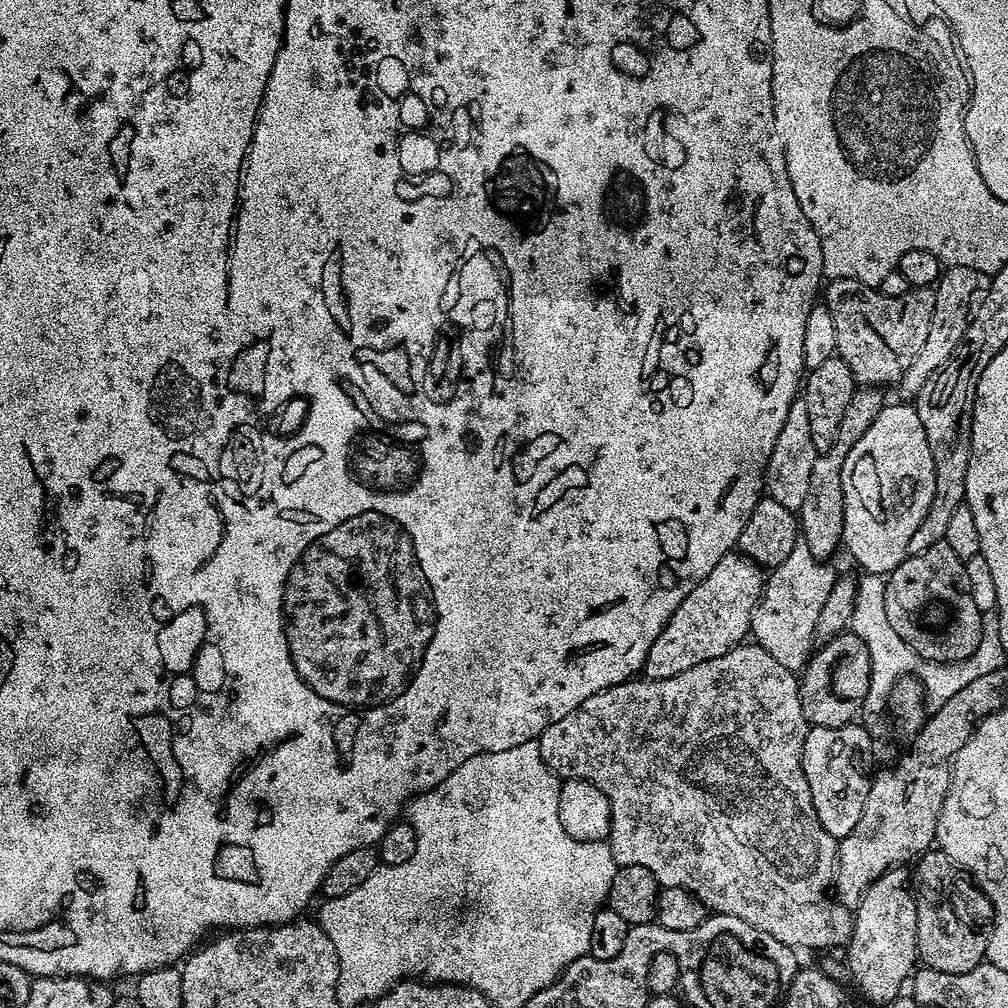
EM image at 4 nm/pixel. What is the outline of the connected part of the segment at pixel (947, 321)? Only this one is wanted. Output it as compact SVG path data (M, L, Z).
M948 266L941 271L940 279L934 285L936 297L934 298L934 318L930 318L930 334L926 334L926 343L922 345L922 350L918 350L918 358L914 358L906 374L902 374L898 385L901 401L915 401L922 386L926 386L928 379L952 357L954 350L966 334L974 305L983 293L990 290L991 281L989 273L982 270L970 270L970 266Z

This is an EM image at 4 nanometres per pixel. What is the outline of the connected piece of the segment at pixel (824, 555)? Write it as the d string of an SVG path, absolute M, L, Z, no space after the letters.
M867 386L857 387L856 393L850 398L850 406L846 406L846 414L842 417L842 426L838 426L838 438L834 438L834 446L830 446L830 450L819 453L814 462L814 471L810 474L810 490L806 490L806 498L802 502L802 506L798 509L798 527L802 537L802 543L810 550L810 554L814 554L814 558L827 561L828 556L832 556L841 547L844 538L844 507L842 506L842 462L846 462L846 454L850 454L850 450L854 446L854 442L858 442L858 438L862 438L862 434L866 434L866 430L870 430L870 422L874 422L874 418L878 418L880 411L884 409L886 403L885 393L879 388L869 388Z

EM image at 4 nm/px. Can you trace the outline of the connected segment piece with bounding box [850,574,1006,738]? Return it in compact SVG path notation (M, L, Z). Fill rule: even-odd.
M864 574L857 579L856 605L853 608L850 623L850 631L854 635L860 636L862 642L866 642L870 654L870 686L862 709L863 715L866 714L868 717L862 720L862 724L876 738L879 738L884 732L884 720L880 715L883 712L885 715L889 711L888 695L892 693L892 687L900 677L915 675L924 687L924 707L929 713L933 713L942 706L946 706L946 702L950 702L950 698L954 698L954 694L958 694L958 690L965 688L968 683L983 678L985 674L1003 668L1006 664L1006 660L1004 660L1006 650L1002 646L1002 634L995 612L984 613L982 642L978 642L978 650L974 650L974 654L970 654L970 658L939 664L917 656L914 650L910 650L910 646L906 646L906 642L902 642L902 638L898 638L894 626L890 626L890 622L886 618L886 602L884 601L886 586L884 582L883 575Z

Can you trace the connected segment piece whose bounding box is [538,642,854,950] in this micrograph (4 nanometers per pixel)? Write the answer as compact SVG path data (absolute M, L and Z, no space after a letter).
M741 642L732 648L726 654L722 654L718 658L710 658L706 662L698 662L698 666L690 666L690 670L682 670L682 674L674 674L674 678L662 678L661 680L649 680L647 678L633 678L625 680L623 684L615 684L606 690L602 690L598 694L594 694L590 698L586 698L586 702L582 702L574 710L570 710L570 714L566 714L566 718L558 718L558 722L551 724L542 735L538 738L540 746L540 757L542 762L546 762L546 766L558 778L576 777L578 779L589 780L598 790L602 790L602 794L608 796L610 810L612 811L612 824L609 826L608 837L606 843L610 846L612 857L615 858L619 866L643 866L645 870L650 870L650 874L654 874L656 883L661 889L668 887L681 887L682 890L688 891L694 895L705 905L708 910L721 916L733 916L734 918L742 918L742 922L750 922L750 926L754 926L758 930L766 930L766 934L770 934L774 938L778 938L778 942L782 942L786 946L790 946L793 950L801 950L800 948L836 948L847 945L848 939L852 936L853 913L846 905L841 904L839 899L830 895L830 889L834 884L834 877L838 867L838 840L837 837L826 834L826 830L822 826L822 822L818 822L818 814L814 810L814 802L810 798L810 786L806 786L806 778L804 771L800 765L802 758L802 750L806 742L806 734L810 725L808 719L802 714L802 702L800 701L800 685L798 683L797 673L786 670L786 666L780 665L775 658L770 658L770 654L766 654L766 650L755 642Z

